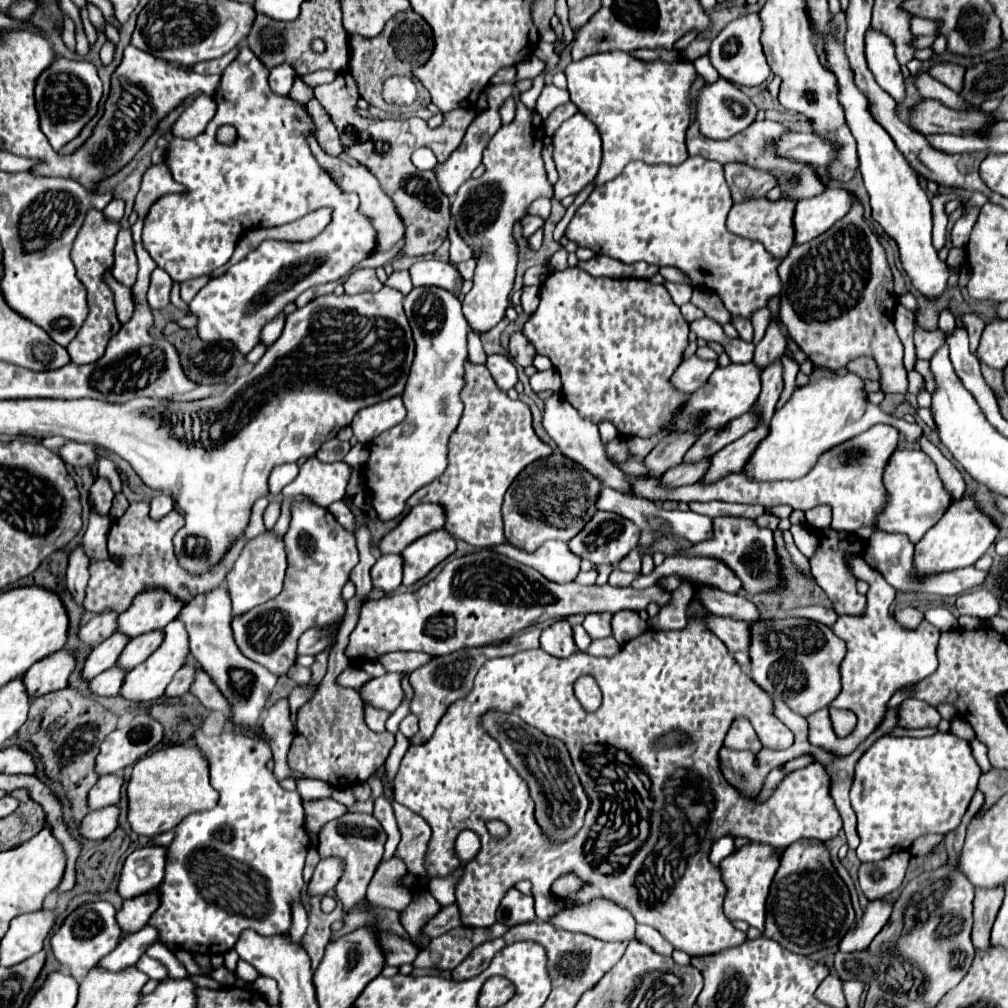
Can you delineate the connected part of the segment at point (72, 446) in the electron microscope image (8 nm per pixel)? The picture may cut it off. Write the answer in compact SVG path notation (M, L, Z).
M67 442L65 446L59 448L59 456L63 462L71 466L85 466L91 468L97 464L99 456L91 444L79 444L79 442Z

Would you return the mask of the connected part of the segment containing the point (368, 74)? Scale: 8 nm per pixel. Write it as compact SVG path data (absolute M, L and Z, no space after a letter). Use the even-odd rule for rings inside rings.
M413 10L395 14L383 28L383 32L375 38L363 38L353 34L349 38L351 58L349 58L349 72L353 74L361 98L365 98L371 106L391 112L391 104L387 104L381 96L383 84L391 76L411 76L411 70L425 64L429 54L433 52L433 32L429 24L415 14Z

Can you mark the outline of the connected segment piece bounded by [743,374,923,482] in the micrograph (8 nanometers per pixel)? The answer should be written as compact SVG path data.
M855 374L839 376L835 380L823 378L817 382L809 382L803 388L797 388L791 398L775 410L773 420L769 424L769 434L759 442L755 454L749 464L745 464L743 474L751 480L797 480L803 478L825 450L855 438L857 434L869 430L873 424L891 424L899 432L905 434L909 442L917 442L923 436L923 428L919 424L909 424L903 418L895 418L891 414L881 412L879 406L867 400L863 390L863 380Z

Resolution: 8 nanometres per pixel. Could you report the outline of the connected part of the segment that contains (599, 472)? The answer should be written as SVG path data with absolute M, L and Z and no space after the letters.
M549 396L545 400L545 412L543 412L543 426L547 430L547 434L555 440L555 444L559 446L559 450L579 462L583 468L587 468L593 476L597 476L605 486L609 488L615 488L619 492L631 492L629 490L629 482L625 482L623 478L623 472L619 468L615 468L609 460L607 460L607 454L605 454L605 444L601 442L601 436L599 436L599 430L597 430L597 424L581 418L581 414L577 414L577 410L573 406L569 406L569 402L565 402L565 398L561 396Z

